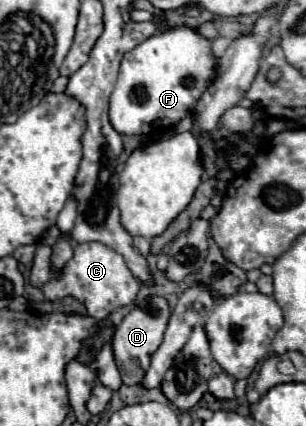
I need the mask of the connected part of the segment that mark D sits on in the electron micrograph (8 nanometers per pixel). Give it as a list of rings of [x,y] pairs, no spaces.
[[[153,296],[153,298],[145,300],[143,304],[135,306],[123,318],[123,322],[117,326],[117,330],[113,334],[113,340],[111,340],[111,348],[113,348],[113,356],[115,356],[117,368],[121,372],[123,384],[131,386],[131,384],[139,384],[141,382],[141,378],[145,376],[145,372],[149,368],[149,362],[151,362],[153,352],[163,342],[163,332],[167,328],[169,316],[171,316],[171,310],[169,310],[167,300],[165,298],[159,298],[159,296]]]

